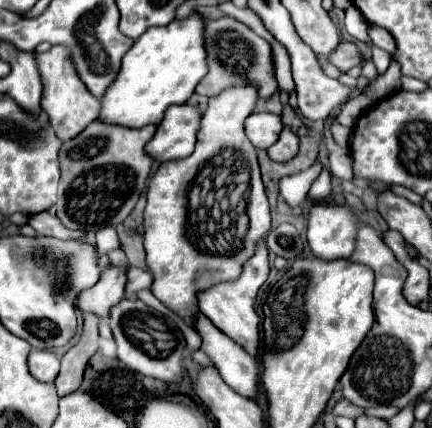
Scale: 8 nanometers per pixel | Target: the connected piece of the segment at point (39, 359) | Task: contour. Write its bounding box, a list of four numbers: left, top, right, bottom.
[29,350,59,382]

